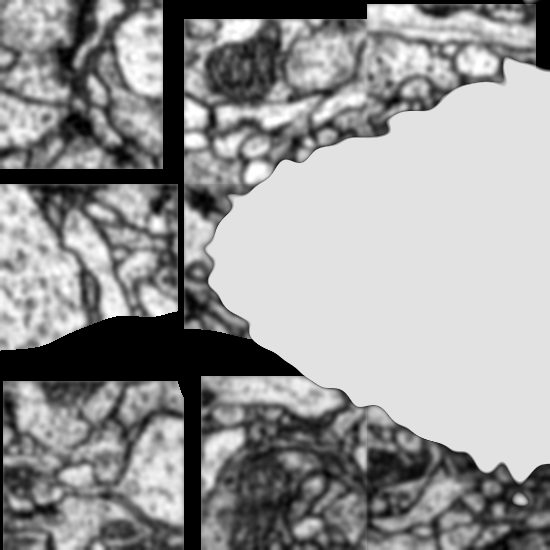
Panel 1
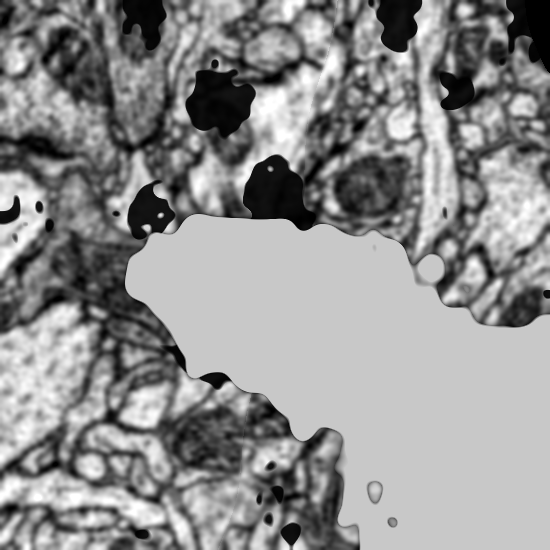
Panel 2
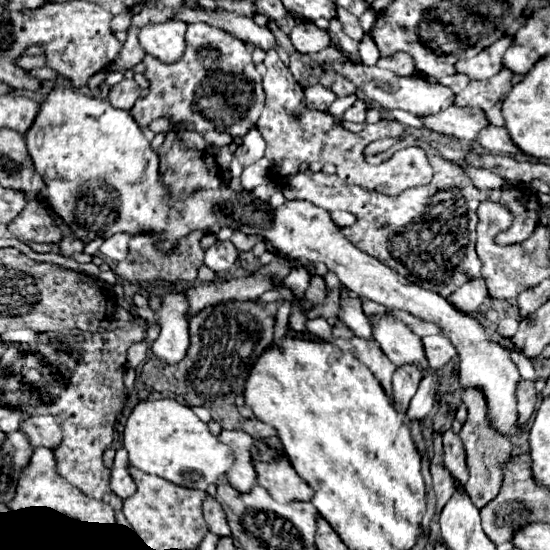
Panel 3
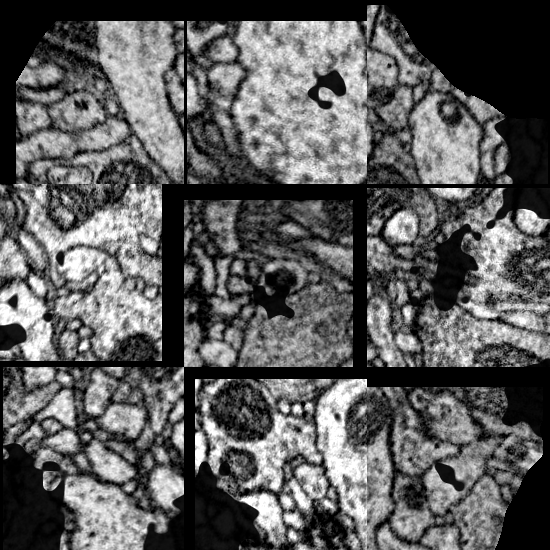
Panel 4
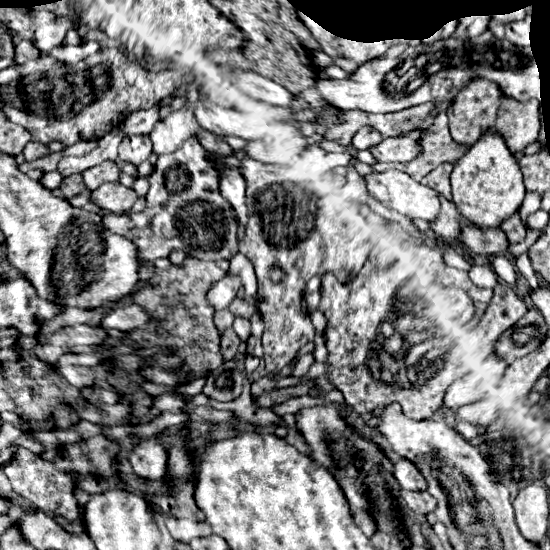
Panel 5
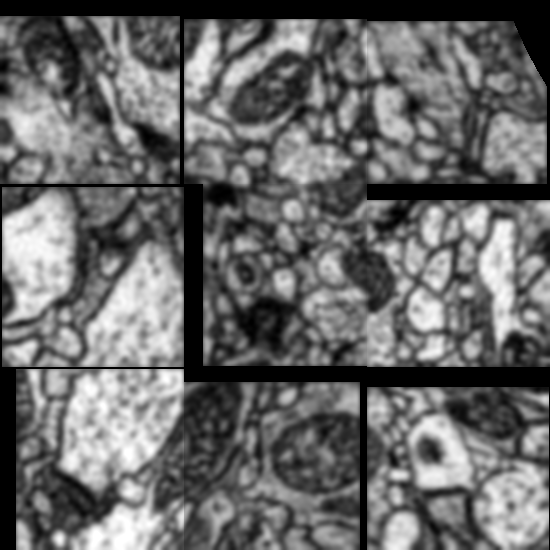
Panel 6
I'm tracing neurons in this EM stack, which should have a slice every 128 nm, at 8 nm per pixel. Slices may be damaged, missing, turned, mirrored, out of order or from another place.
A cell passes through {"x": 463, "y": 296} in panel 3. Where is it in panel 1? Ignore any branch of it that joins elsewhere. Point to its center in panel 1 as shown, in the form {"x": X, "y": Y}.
{"x": 228, "y": 146}

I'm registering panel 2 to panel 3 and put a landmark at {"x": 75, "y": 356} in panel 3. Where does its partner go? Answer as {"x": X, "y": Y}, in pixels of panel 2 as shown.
{"x": 84, "y": 95}

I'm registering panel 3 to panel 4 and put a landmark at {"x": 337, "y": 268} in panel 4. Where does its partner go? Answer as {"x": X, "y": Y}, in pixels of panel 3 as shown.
{"x": 191, "y": 294}

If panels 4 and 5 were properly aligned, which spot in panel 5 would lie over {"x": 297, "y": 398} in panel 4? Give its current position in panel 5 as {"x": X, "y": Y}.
{"x": 169, "y": 265}

